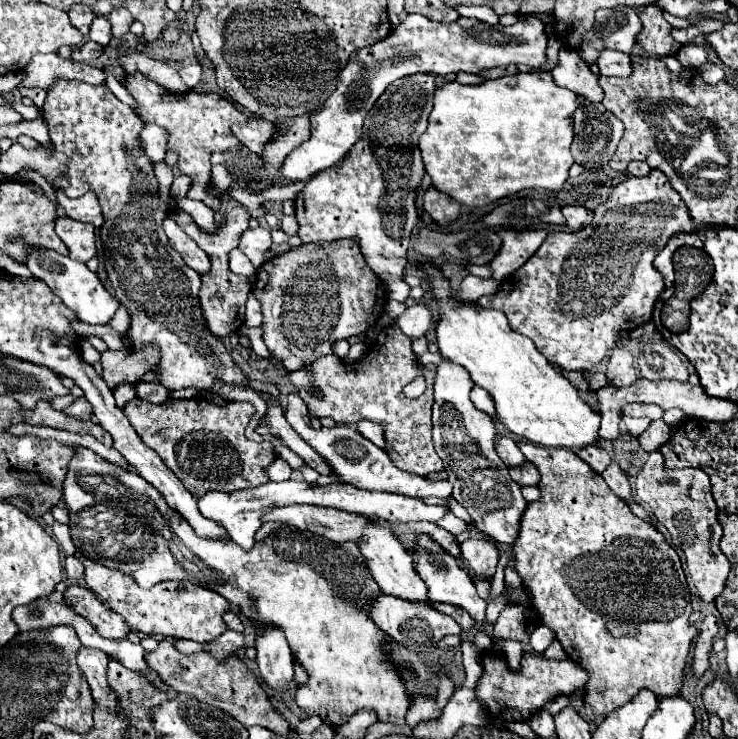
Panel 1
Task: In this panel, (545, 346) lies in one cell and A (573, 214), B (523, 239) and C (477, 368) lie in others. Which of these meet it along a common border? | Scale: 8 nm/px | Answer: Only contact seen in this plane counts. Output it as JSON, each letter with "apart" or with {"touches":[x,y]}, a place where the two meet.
{"A":{"touches":[582,227]},"B":{"touches":[527,260]},"C":{"touches":[517,331]}}

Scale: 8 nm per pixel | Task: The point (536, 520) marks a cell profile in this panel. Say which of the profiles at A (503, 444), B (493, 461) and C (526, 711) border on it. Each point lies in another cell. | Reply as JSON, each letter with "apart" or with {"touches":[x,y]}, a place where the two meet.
{"A":{"touches":[520,451]},"B":{"touches":[520,523]},"C":{"touches":[582,668]}}

